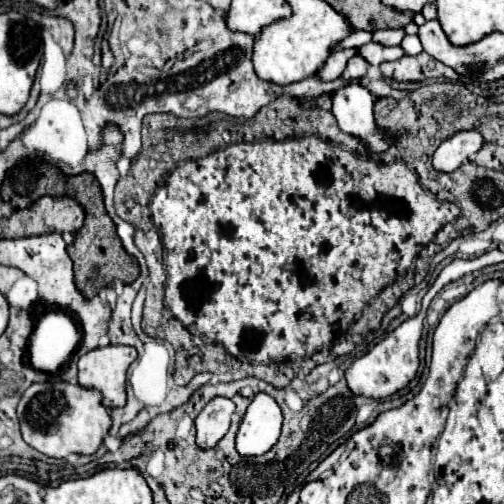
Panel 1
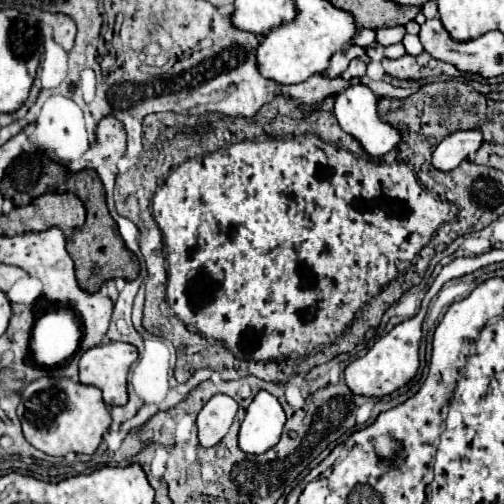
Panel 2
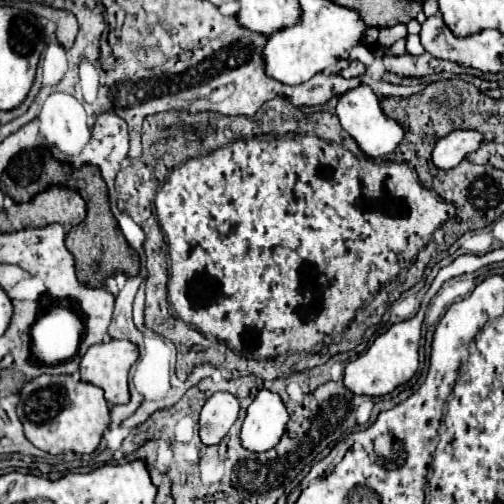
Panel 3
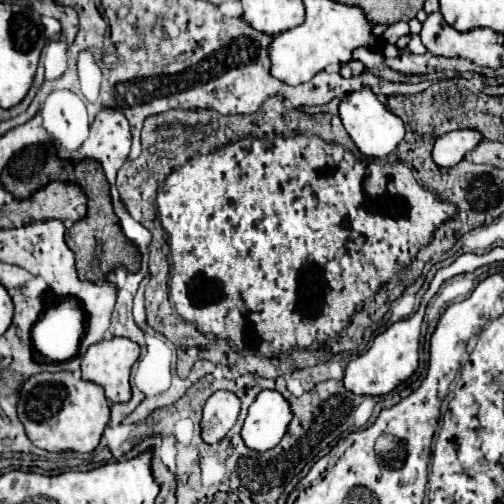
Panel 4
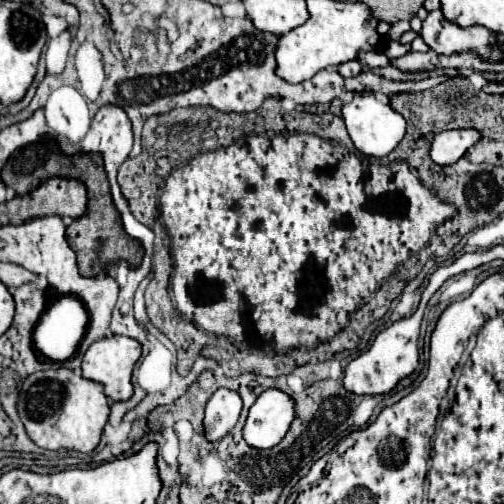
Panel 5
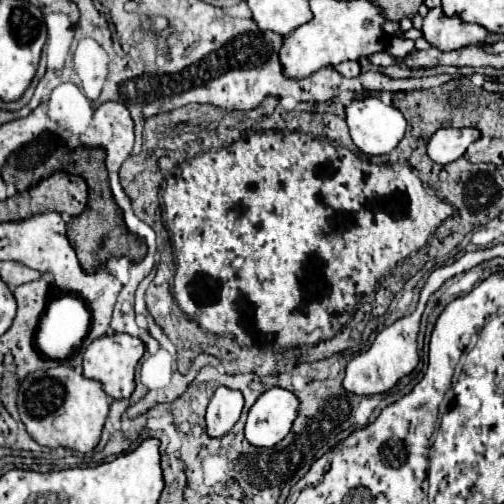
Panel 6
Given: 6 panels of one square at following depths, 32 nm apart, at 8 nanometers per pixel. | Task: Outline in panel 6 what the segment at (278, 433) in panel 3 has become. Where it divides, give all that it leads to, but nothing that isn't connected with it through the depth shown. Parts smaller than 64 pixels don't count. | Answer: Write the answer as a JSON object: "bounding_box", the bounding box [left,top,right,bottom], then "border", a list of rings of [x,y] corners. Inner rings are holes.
{"bounding_box":[244,386,298,448],"border":[[[280,386],[266,390],[248,412],[244,426],[246,440],[260,448],[276,446],[290,432],[298,404],[298,398]]]}

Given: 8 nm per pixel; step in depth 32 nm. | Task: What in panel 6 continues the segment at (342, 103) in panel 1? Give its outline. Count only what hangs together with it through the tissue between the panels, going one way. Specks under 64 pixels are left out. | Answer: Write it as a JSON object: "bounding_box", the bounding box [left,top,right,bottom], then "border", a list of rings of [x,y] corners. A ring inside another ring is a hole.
{"bounding_box":[346,94,406,156],"border":[[[374,94],[364,98],[354,98],[346,108],[346,124],[350,128],[350,136],[360,152],[368,156],[384,156],[392,152],[398,142],[404,138],[406,132],[406,118],[400,110],[396,110],[392,104],[384,104]]]}

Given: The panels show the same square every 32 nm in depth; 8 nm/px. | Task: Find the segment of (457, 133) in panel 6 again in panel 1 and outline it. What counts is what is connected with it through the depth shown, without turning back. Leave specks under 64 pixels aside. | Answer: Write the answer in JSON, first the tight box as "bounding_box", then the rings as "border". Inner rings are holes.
{"bounding_box":[434,130,484,174],"border":[[[476,130],[458,132],[436,148],[434,168],[438,172],[446,172],[446,174],[454,172],[464,162],[468,162],[482,148],[482,144],[484,144],[484,140],[482,140],[480,132],[476,132]]]}

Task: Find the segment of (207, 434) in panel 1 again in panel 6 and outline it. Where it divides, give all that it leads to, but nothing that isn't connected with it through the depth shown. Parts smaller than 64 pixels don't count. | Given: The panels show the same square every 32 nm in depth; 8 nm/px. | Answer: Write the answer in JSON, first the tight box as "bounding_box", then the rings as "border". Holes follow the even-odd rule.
{"bounding_box":[206,386,244,438],"border":[[[220,386],[206,408],[206,434],[210,438],[220,438],[230,432],[232,426],[240,420],[242,406],[244,398],[238,390]]]}

